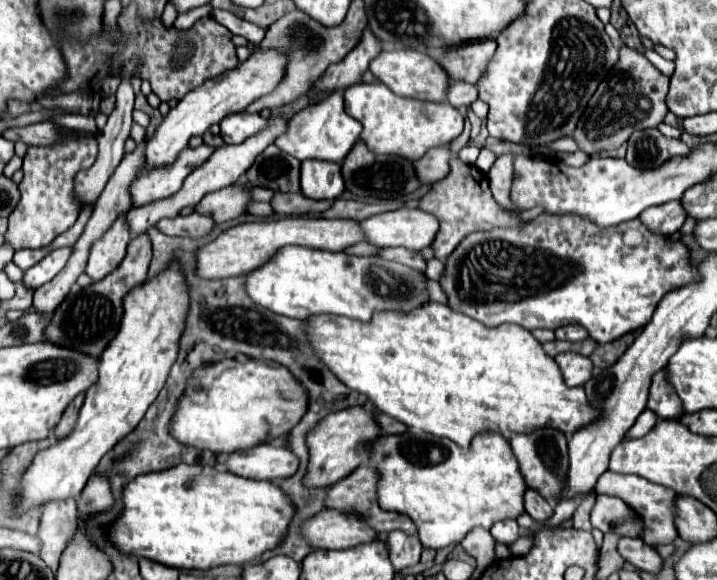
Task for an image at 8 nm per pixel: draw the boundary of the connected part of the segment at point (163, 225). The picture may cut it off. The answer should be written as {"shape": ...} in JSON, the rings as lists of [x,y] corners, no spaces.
{"shape":[[[189,214],[189,216],[177,216],[177,218],[165,218],[157,224],[157,228],[167,236],[189,236],[189,238],[203,238],[213,228],[215,222],[209,216],[203,214]]]}

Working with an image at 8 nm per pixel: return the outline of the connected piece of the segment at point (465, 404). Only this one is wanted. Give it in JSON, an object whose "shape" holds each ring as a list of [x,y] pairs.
{"shape":[[[429,302],[411,314],[379,312],[367,324],[343,316],[321,314],[307,320],[307,334],[329,370],[351,390],[367,394],[383,414],[393,416],[409,428],[439,438],[447,436],[463,448],[469,448],[471,438],[479,432],[499,432],[507,436],[509,432],[527,434],[527,430],[551,426],[563,434],[573,434],[599,418],[599,410],[589,404],[583,386],[569,388],[553,358],[543,352],[531,332],[515,324],[487,328],[445,304]]]}

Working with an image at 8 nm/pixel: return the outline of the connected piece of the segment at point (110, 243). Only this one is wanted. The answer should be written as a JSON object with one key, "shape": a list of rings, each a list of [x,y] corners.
{"shape":[[[121,216],[105,232],[105,236],[99,238],[99,242],[95,242],[91,246],[91,254],[89,254],[89,262],[87,262],[87,276],[93,282],[99,282],[107,274],[111,274],[121,264],[129,240],[131,240],[131,234],[125,224],[125,216]]]}

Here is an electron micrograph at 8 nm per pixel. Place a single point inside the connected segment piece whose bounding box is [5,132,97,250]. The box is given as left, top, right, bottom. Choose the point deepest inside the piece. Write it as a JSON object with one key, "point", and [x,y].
{"point":[47,208]}

